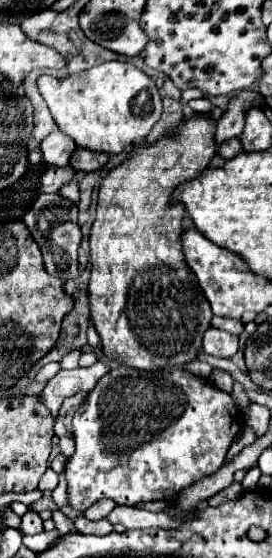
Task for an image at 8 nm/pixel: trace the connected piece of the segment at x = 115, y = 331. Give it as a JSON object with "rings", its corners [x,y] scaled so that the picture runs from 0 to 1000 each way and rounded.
{"rings":[[[710,203],[710,206],[688,206],[673,213],[665,224],[651,224],[636,231],[636,238],[607,238],[592,242],[563,260],[540,260],[540,263],[496,263],[489,274],[467,281],[460,292],[445,292],[438,299],[408,303],[401,314],[379,321],[371,335],[364,335],[364,357],[357,357],[357,392],[335,407],[335,425],[327,425],[327,435],[335,435],[335,471],[342,471],[342,482],[335,482],[335,500],[327,500],[327,514],[320,514],[320,525],[327,525],[327,547],[335,547],[335,575],[371,604],[371,618],[379,618],[379,633],[423,647],[438,647],[445,654],[467,654],[467,658],[496,658],[496,661],[599,661],[599,658],[621,658],[621,654],[673,654],[673,651],[695,651],[724,640],[732,625],[739,625],[739,604],[746,604],[746,593],[768,586],[768,575],[783,568],[776,561],[776,550],[710,493],[710,486],[688,478],[680,464],[673,464],[673,450],[665,450],[665,389],[673,389],[673,367],[629,367],[636,364],[636,339],[673,328],[673,324],[695,324],[710,317],[724,317],[761,296],[768,289],[783,285],[783,278],[798,274],[798,263],[790,263],[790,220],[776,217],[776,203]]]}

